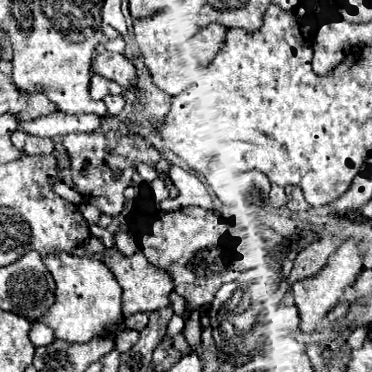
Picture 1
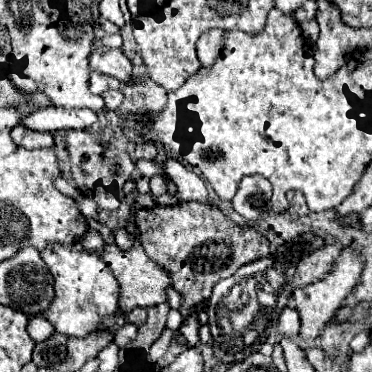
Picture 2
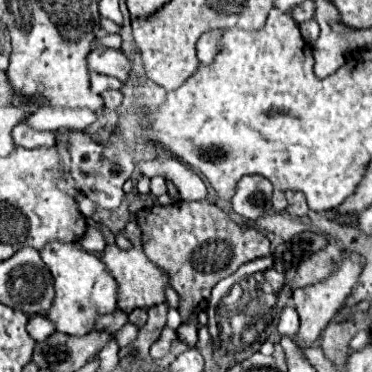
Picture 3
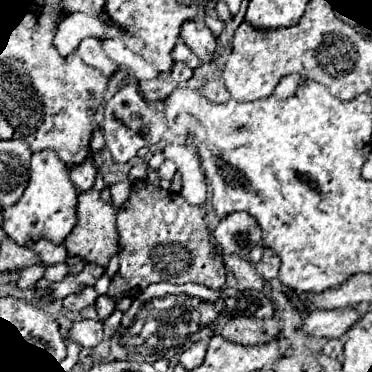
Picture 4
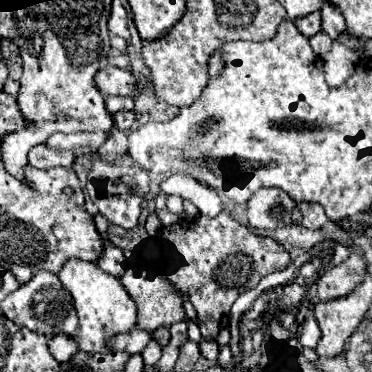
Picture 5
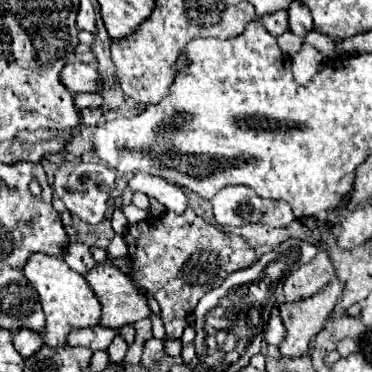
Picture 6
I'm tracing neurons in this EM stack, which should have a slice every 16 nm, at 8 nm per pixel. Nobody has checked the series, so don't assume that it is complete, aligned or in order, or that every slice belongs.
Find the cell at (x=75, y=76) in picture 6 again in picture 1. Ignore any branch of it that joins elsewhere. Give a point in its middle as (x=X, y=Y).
(x=114, y=67)

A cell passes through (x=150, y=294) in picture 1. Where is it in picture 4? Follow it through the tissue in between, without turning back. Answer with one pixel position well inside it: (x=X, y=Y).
(x=94, y=240)

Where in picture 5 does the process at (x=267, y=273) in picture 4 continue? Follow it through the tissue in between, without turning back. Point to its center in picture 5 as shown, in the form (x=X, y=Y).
(x=315, y=217)

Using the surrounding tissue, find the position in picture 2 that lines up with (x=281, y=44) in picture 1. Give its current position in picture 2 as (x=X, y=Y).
(x=282, y=49)

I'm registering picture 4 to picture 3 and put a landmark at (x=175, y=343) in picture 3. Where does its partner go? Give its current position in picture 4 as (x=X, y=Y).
(x=89, y=307)

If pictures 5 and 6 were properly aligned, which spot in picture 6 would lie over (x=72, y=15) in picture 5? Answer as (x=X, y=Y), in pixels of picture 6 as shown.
(x=41, y=11)

